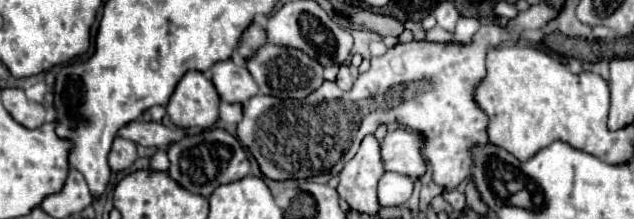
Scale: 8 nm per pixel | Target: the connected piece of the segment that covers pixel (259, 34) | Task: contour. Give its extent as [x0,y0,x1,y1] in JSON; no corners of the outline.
[238,23,266,59]

